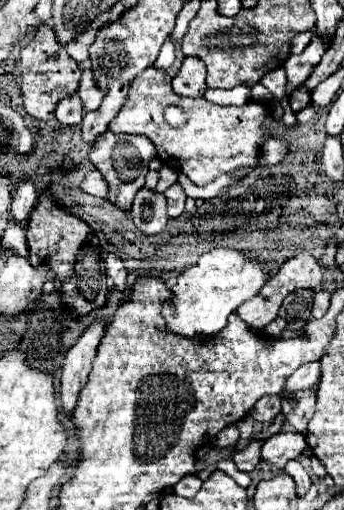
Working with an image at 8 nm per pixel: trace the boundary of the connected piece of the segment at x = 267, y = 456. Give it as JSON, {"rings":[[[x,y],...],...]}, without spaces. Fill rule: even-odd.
{"rings":[[[278,433],[264,441],[260,459],[264,463],[278,463],[280,459],[296,459],[302,449],[306,449],[306,439],[302,433]]]}

